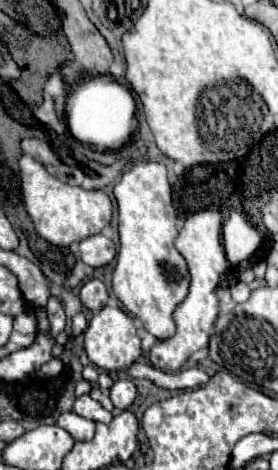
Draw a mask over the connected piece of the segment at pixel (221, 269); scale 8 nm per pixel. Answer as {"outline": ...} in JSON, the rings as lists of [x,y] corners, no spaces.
{"outline":[[[202,210],[194,216],[186,218],[184,226],[180,228],[180,234],[176,238],[176,250],[186,258],[190,268],[190,292],[186,300],[176,308],[174,322],[176,322],[176,334],[164,342],[156,342],[156,346],[150,350],[148,358],[154,368],[164,372],[176,372],[186,364],[186,360],[200,348],[208,346],[210,334],[214,330],[214,322],[218,316],[218,296],[216,288],[222,284],[228,260],[220,242],[220,228],[222,228],[222,216],[220,212]]]}

